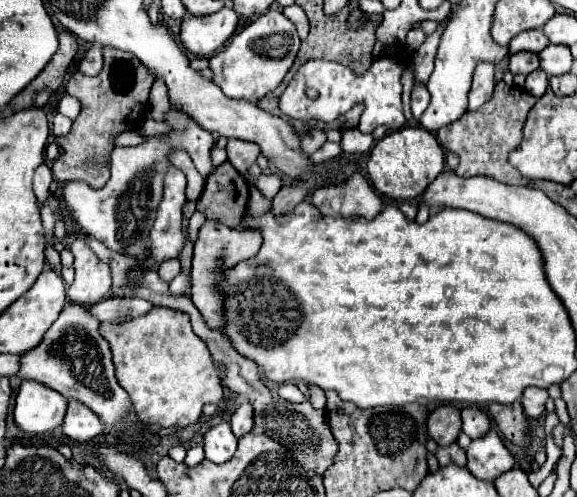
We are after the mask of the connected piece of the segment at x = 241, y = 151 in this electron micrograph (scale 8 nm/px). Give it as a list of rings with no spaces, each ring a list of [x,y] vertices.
[[[228,139],[226,145],[228,151],[228,161],[234,165],[236,171],[246,171],[250,169],[250,165],[256,161],[256,157],[260,155],[258,145],[248,143],[248,141],[240,141],[240,139]]]

